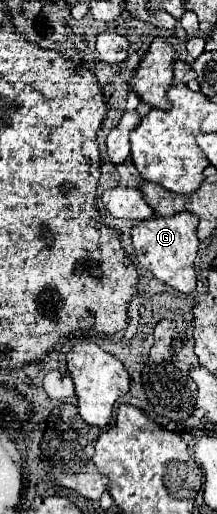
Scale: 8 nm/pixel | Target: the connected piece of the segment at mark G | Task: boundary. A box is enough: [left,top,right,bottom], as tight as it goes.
[133,211,199,293]

